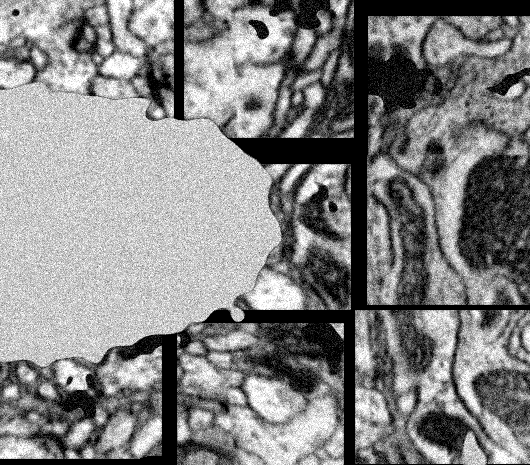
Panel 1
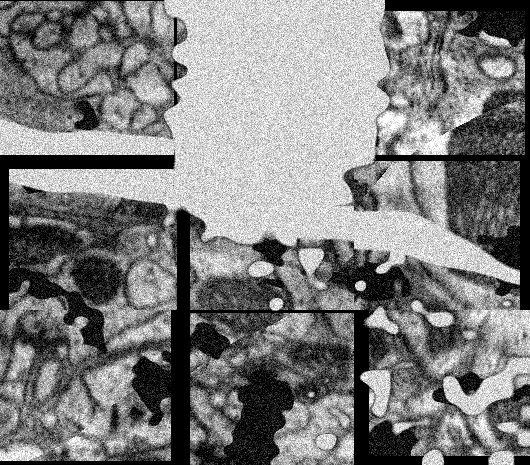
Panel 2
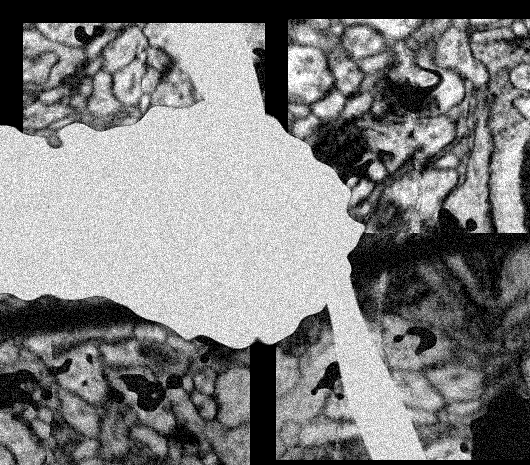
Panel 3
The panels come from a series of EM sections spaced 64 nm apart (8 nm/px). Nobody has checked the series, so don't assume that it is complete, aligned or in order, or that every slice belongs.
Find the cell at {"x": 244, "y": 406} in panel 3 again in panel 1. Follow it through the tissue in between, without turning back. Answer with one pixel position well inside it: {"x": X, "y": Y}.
{"x": 272, "y": 399}

